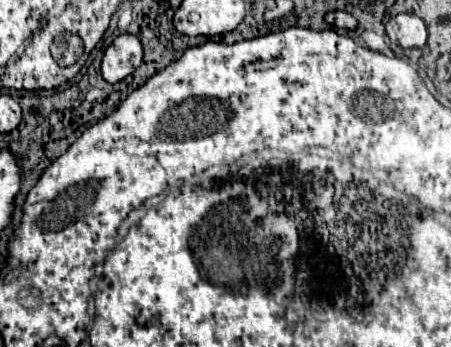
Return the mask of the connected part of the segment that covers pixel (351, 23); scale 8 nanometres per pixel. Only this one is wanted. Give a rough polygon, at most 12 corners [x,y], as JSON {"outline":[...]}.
{"outline":[[334,12],[334,26],[356,30],[356,18],[348,12]]}

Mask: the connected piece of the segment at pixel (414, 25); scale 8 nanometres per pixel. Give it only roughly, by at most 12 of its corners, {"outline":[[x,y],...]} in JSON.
{"outline":[[414,14],[390,18],[386,34],[404,50],[426,44],[426,24]]}

